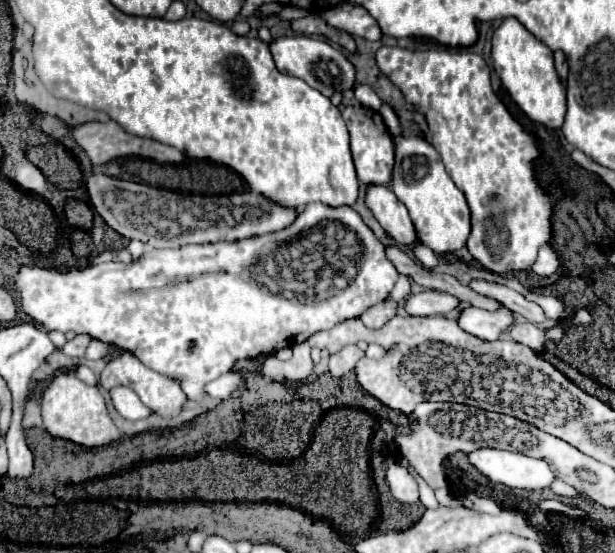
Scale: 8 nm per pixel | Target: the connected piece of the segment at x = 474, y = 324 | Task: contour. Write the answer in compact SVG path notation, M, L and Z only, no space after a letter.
M477 307L463 309L459 317L459 327L483 341L497 341L501 331L509 329L513 323L513 315L509 309L499 311L481 311Z

